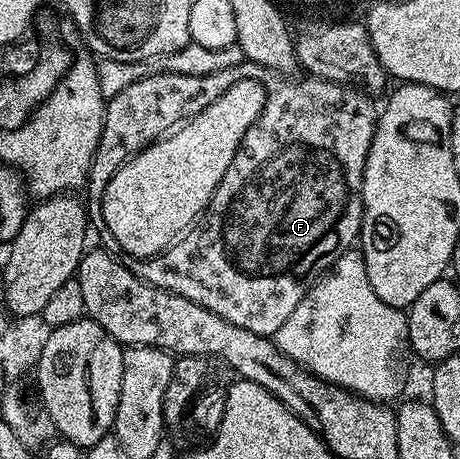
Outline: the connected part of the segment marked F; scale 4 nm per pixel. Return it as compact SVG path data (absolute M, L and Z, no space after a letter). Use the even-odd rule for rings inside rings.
M242 62L243 78L261 78L262 85L266 88L266 105L264 110L258 115L258 121L251 126L248 134L242 140L242 145L238 147L238 153L234 156L232 166L224 174L220 186L212 194L210 207L202 213L197 224L175 244L171 244L164 252L157 256L147 256L139 258L136 256L126 256L124 263L132 274L136 274L144 282L152 286L162 288L165 292L180 294L192 302L196 302L205 308L211 308L216 314L220 314L232 326L244 326L244 330L252 330L252 334L273 337L288 322L288 314L300 306L302 297L308 291L308 281L310 275L327 262L333 261L351 247L350 244L359 239L362 231L362 183L364 182L364 166L368 158L368 150L372 146L374 137L374 125L376 123L376 104L374 104L367 93L348 84L337 84L331 80L319 80L317 76L307 75L306 80L290 80L289 75L280 72L268 71L264 66ZM258 176L272 178L272 182L258 182Z

